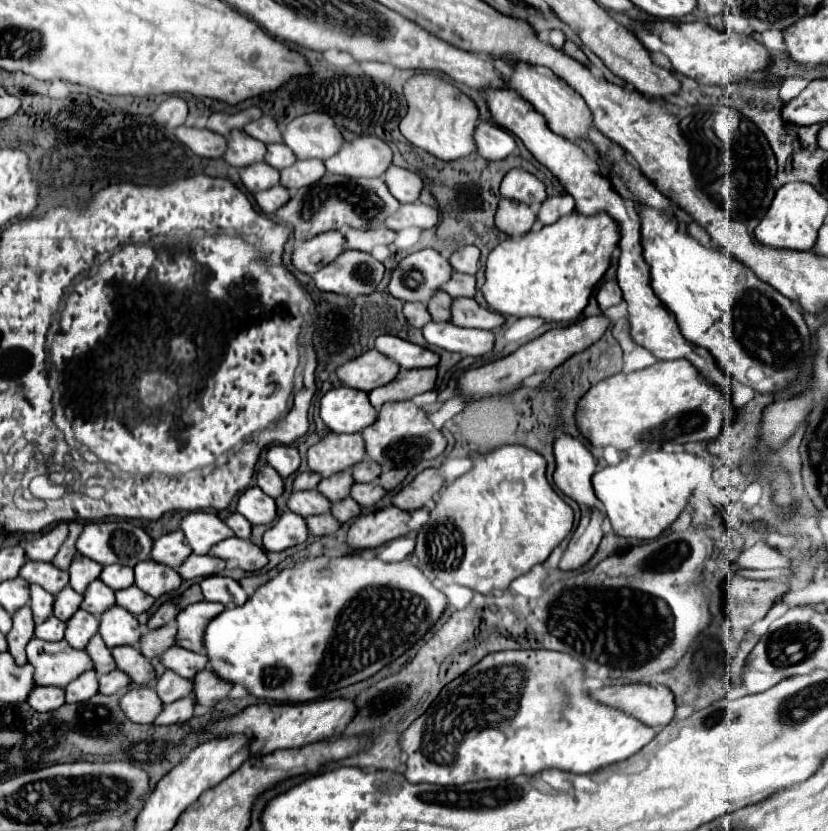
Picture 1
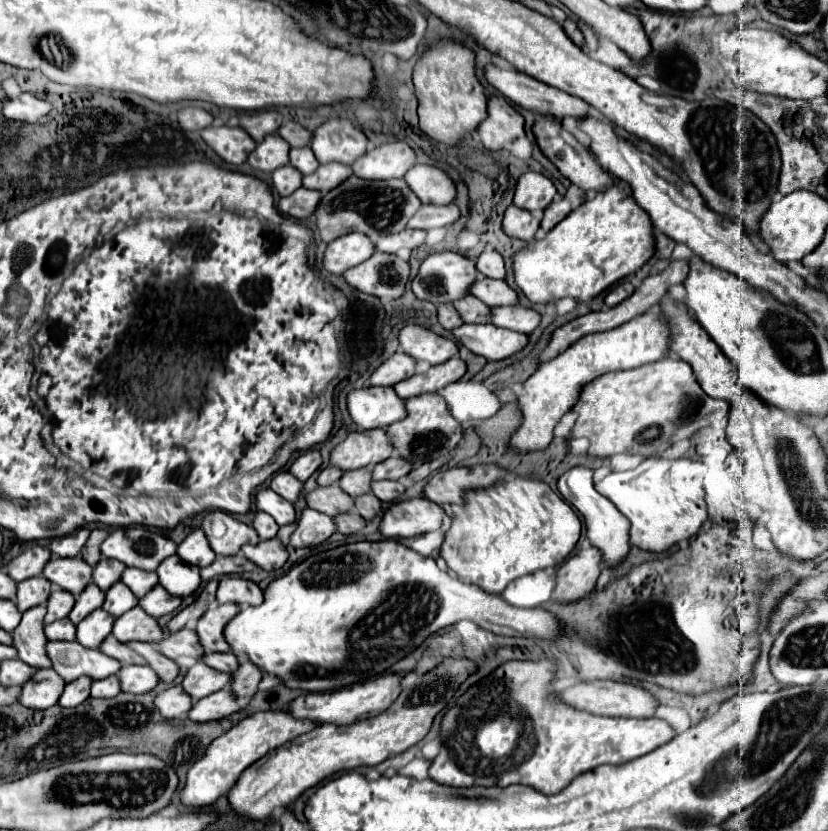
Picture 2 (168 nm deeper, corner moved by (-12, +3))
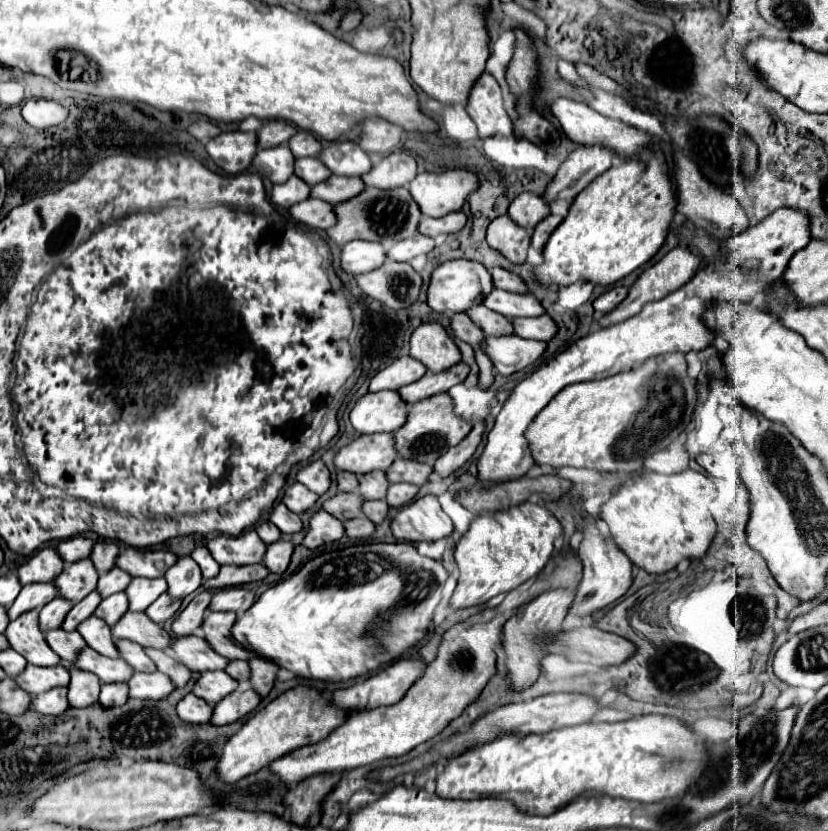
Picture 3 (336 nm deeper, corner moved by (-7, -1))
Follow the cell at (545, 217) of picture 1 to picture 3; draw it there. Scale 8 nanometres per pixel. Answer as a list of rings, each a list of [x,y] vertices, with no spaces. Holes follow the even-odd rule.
[[[547,216],[541,224],[537,224],[537,228],[535,228],[535,232],[533,232],[533,238],[531,238],[531,246],[537,250],[537,252],[541,252],[543,248],[545,248],[545,244],[547,244],[547,240],[549,240],[549,236],[553,234],[553,230],[561,224],[561,216]]]

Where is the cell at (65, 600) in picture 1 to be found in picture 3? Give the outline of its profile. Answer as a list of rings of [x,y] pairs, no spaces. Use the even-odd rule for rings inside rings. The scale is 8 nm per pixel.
[[[91,592],[89,596],[85,596],[79,604],[75,604],[73,606],[73,610],[67,614],[67,618],[65,618],[65,622],[63,622],[63,630],[77,630],[77,626],[83,622],[83,620],[87,620],[89,616],[93,616],[93,612],[95,612],[95,608],[99,606],[99,602],[101,602],[101,596],[97,594],[97,592]]]

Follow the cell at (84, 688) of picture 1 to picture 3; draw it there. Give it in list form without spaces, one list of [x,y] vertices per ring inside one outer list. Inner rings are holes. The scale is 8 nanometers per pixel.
[[[103,684],[101,686],[101,694],[99,694],[99,702],[105,708],[111,706],[123,706],[129,700],[129,686],[127,684]]]

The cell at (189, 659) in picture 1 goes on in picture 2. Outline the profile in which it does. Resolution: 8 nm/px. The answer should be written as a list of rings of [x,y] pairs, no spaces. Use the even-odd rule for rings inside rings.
[[[210,652],[202,656],[202,662],[218,672],[234,672],[238,668],[238,658],[232,652],[224,652],[224,654]]]

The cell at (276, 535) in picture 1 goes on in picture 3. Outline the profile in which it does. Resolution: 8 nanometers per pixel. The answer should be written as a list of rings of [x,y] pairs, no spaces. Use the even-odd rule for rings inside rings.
[[[319,510],[319,512],[313,514],[313,518],[309,522],[309,532],[307,532],[305,540],[303,540],[303,546],[317,548],[321,544],[339,540],[343,534],[345,534],[343,522],[337,520],[337,518],[333,518],[329,512]]]

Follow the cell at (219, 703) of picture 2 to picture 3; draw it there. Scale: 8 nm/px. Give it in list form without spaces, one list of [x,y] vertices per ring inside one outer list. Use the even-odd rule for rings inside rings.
[[[249,688],[245,692],[241,690],[235,690],[231,692],[229,696],[225,696],[213,710],[213,718],[211,718],[211,724],[231,724],[231,722],[237,722],[239,718],[247,716],[249,712],[253,712],[261,702],[261,696]]]

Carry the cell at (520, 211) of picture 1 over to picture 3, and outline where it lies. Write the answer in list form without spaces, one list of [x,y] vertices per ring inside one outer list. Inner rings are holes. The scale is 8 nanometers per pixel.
[[[499,216],[487,228],[487,244],[501,252],[509,262],[523,264],[531,244],[531,234],[517,226],[509,216]]]

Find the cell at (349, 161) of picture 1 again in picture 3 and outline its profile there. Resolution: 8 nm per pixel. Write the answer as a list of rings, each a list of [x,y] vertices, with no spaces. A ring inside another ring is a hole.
[[[393,152],[385,156],[377,166],[373,166],[371,172],[363,174],[365,186],[391,190],[397,186],[407,186],[417,176],[417,162],[411,154],[405,152]]]

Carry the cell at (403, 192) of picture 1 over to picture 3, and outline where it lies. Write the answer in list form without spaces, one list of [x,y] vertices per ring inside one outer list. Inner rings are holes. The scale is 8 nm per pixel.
[[[455,168],[441,174],[421,172],[409,182],[409,192],[425,216],[445,216],[461,210],[469,194],[479,188],[475,172]]]

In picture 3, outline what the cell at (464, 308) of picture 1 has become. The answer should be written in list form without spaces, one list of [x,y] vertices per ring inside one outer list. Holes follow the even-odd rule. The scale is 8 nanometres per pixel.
[[[547,314],[537,316],[537,318],[513,318],[513,326],[515,326],[517,336],[531,338],[531,340],[549,342],[557,334],[557,324]]]

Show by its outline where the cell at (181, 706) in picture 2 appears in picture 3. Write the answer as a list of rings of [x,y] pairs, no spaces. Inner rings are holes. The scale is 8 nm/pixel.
[[[187,694],[177,704],[177,714],[181,720],[191,724],[207,724],[213,716],[213,706],[207,704],[203,698],[197,698],[195,694]]]

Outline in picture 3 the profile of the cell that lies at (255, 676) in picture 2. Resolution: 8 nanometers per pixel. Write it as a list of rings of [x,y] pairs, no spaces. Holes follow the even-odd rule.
[[[253,656],[249,664],[251,664],[251,680],[249,680],[251,688],[255,688],[263,698],[269,696],[275,684],[279,666],[273,666],[273,662],[269,662],[267,658],[257,658],[257,656]]]

